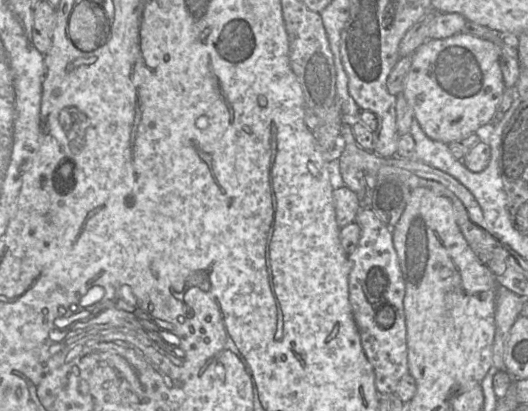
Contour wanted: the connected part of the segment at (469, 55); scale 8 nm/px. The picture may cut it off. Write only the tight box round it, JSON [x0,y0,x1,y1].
[402,32,505,145]

